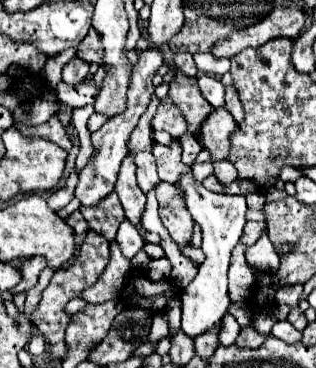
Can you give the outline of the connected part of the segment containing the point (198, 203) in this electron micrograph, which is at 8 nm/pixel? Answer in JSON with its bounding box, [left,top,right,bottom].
[178,174,246,340]

